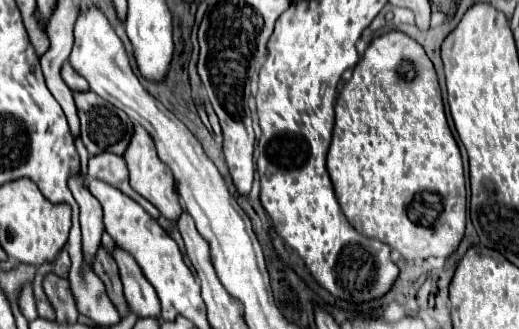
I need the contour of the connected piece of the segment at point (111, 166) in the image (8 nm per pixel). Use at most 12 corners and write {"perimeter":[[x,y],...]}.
{"perimeter":[[90,157],[88,177],[110,183],[154,219],[160,211],[130,187],[124,157]]}

